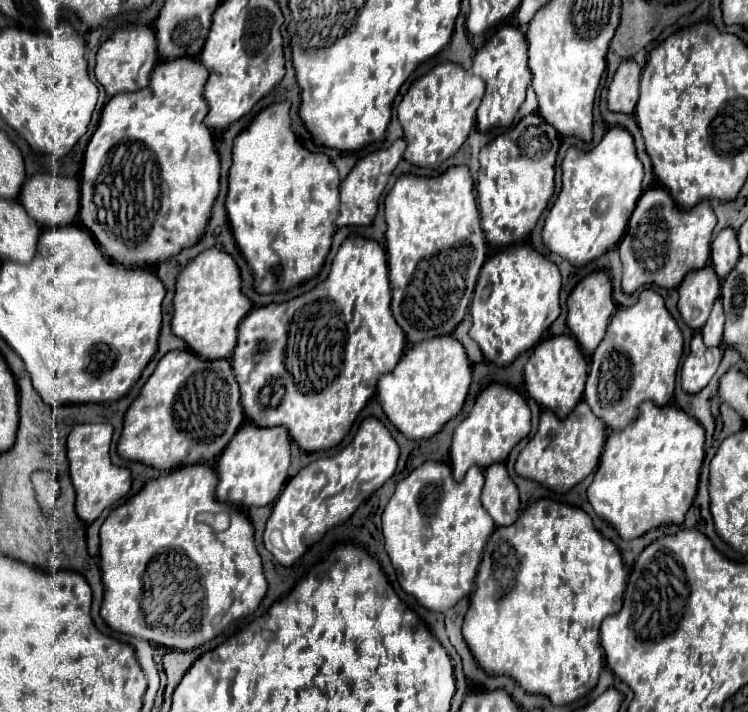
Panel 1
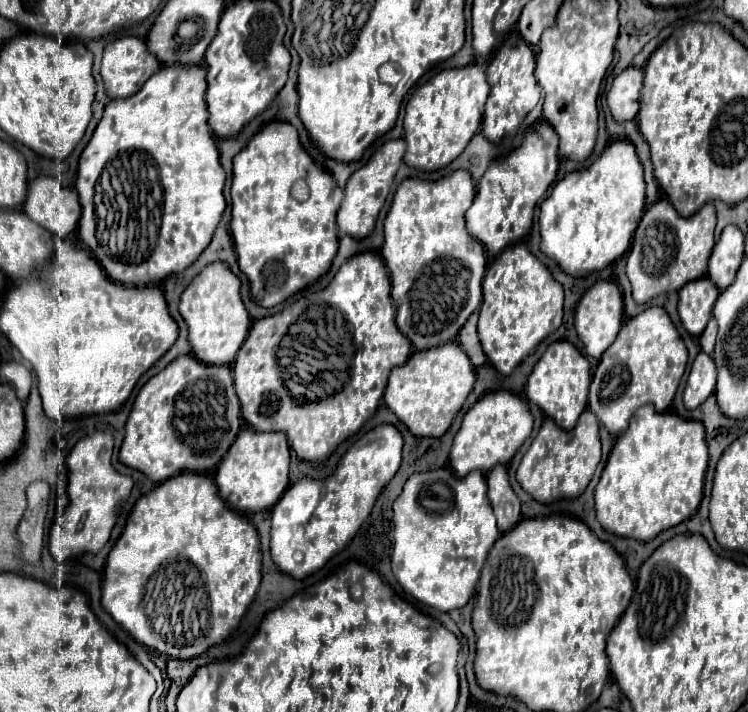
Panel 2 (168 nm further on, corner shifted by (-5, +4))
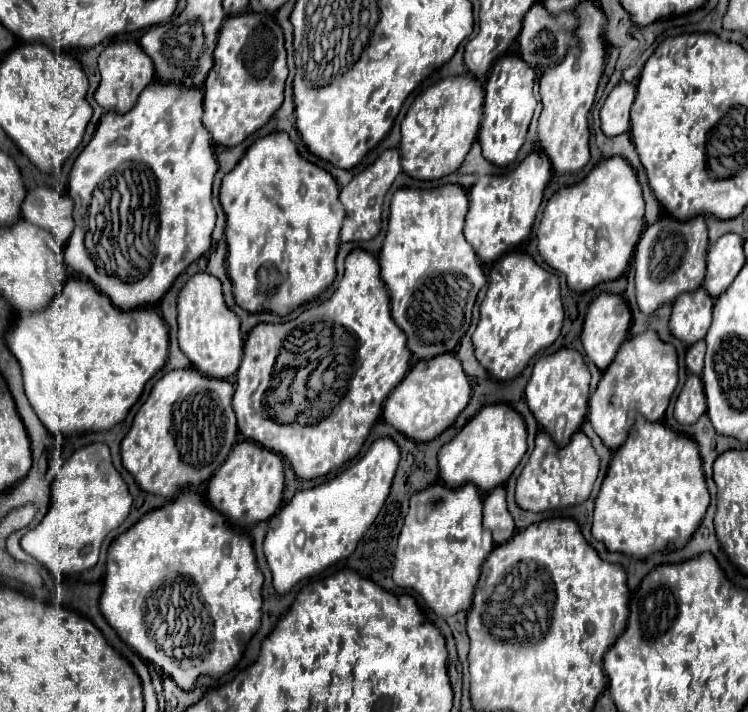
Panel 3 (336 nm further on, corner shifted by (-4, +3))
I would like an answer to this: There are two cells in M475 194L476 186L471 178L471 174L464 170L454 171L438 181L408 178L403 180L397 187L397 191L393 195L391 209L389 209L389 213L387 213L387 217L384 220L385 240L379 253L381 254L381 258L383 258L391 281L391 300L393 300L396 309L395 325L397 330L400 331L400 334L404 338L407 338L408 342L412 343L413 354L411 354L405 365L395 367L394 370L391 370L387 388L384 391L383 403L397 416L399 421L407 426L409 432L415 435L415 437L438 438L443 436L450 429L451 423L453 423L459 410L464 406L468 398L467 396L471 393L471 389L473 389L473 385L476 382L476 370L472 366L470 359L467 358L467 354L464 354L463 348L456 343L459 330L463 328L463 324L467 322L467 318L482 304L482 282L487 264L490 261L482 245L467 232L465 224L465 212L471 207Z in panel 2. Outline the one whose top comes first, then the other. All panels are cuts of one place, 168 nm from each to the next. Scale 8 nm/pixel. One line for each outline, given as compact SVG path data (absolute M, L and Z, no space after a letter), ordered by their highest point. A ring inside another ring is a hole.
M464 170L454 171L453 173L439 179L438 181L428 181L424 179L408 178L403 180L397 187L389 213L384 220L384 243L380 249L381 258L391 281L391 300L396 309L395 325L400 334L407 338L408 342L412 343L413 351L431 349L431 347L443 346L444 343L456 342L456 337L459 330L463 328L463 324L467 322L467 318L474 313L482 304L482 282L486 272L487 264L490 259L487 257L482 245L473 239L470 233L467 232L465 224L465 212L471 207L476 194L476 186L471 174Z
M456 342L413 351L407 363L391 370L383 403L415 437L444 435L471 393L476 370Z

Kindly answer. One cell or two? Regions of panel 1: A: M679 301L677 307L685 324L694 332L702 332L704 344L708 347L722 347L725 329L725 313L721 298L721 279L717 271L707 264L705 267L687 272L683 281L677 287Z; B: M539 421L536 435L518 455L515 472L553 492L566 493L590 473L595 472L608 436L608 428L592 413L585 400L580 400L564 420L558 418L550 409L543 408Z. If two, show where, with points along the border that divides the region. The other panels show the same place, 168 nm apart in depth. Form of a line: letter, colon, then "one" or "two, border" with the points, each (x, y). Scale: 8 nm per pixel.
A: two, border (720, 298), (713, 303), (701, 330)
B: one

